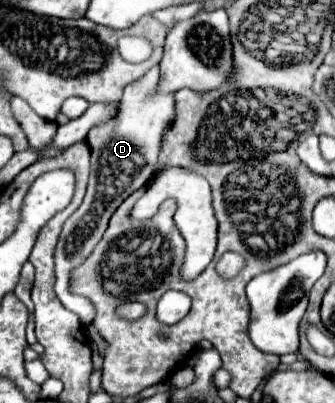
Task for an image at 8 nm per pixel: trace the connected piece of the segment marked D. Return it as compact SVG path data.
M146 74L142 80L134 84L136 86L132 86L132 94L128 88L128 94L122 100L120 112L108 122L94 126L88 132L88 138L92 138L88 140L90 152L92 152L92 160L90 160L92 170L90 170L88 190L86 190L82 206L66 220L60 242L56 246L56 294L60 302L70 308L70 311L75 312L81 323L86 326L93 322L95 309L92 302L88 302L88 298L72 294L70 290L72 270L80 266L84 258L88 258L88 254L92 254L104 230L108 228L108 220L116 212L116 208L134 190L146 186L154 178L164 134L172 126L174 116L176 116L174 94L158 94L158 92L154 94L156 78L152 80L150 74Z

